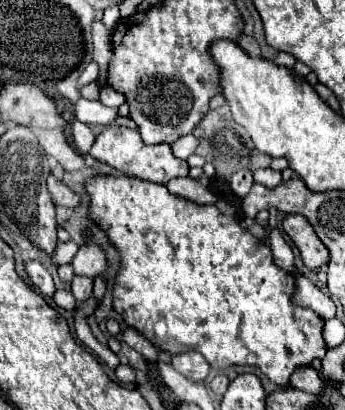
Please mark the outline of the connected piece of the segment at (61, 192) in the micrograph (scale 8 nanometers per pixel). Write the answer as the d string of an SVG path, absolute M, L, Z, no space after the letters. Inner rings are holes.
M54 175L48 177L48 189L50 189L50 195L54 199L54 203L58 205L64 205L64 207L76 207L80 205L80 195L74 193L72 189L68 189L64 183L60 183Z

